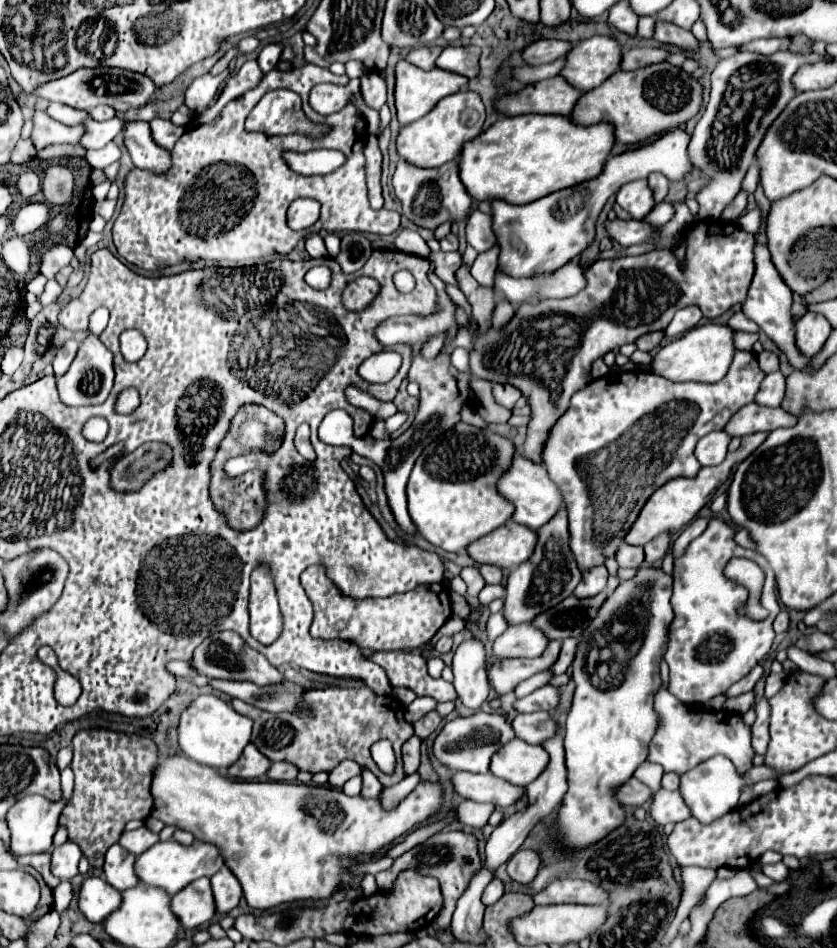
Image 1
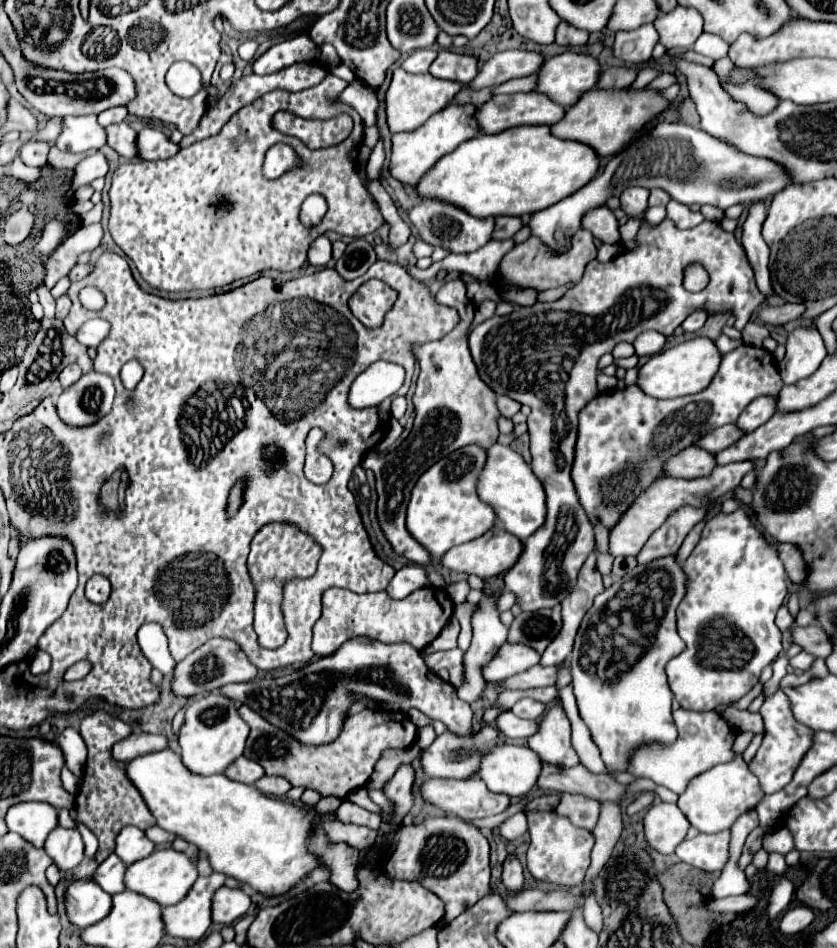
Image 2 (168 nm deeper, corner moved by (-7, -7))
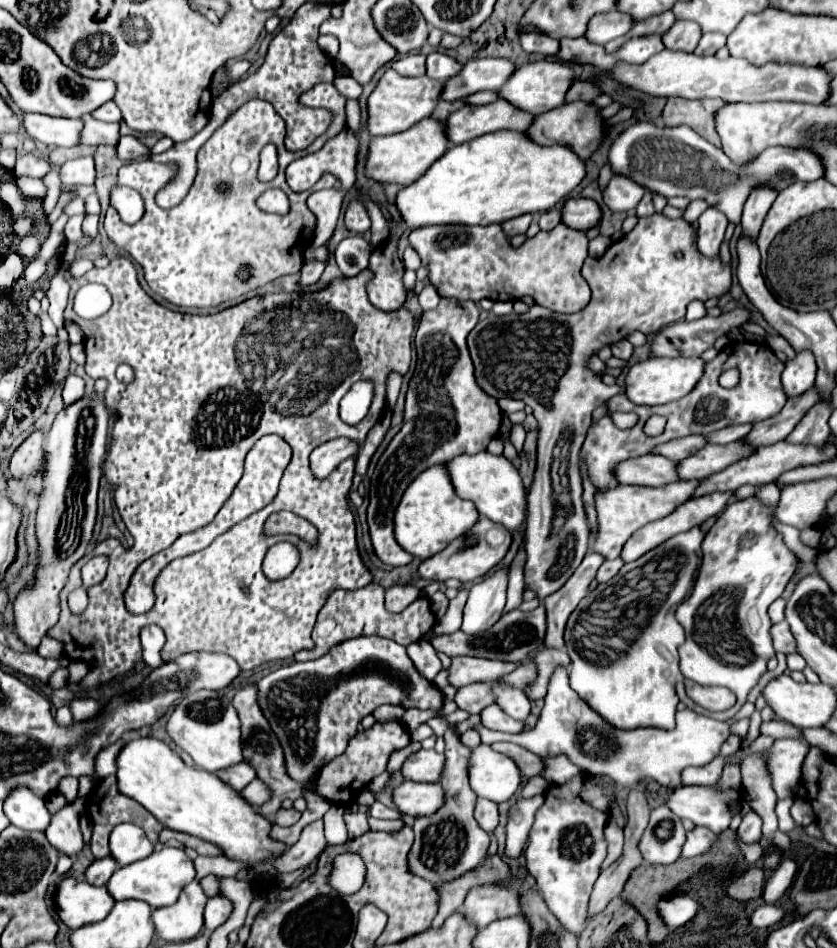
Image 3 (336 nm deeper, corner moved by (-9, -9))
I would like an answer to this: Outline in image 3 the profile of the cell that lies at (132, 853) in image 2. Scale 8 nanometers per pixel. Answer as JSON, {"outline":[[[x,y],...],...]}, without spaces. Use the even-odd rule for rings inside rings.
{"outline":[[[121,823],[111,831],[109,849],[117,865],[129,865],[153,853],[153,843],[147,839],[141,827],[133,823]]]}

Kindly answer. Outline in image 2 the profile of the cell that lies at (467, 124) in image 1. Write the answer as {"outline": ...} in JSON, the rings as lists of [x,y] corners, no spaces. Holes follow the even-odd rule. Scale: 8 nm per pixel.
{"outline":[[[451,103],[449,107],[441,109],[439,113],[435,113],[431,119],[425,121],[423,127],[411,131],[411,133],[395,133],[391,137],[393,143],[393,151],[391,151],[391,163],[389,163],[389,171],[395,179],[399,179],[405,185],[417,185],[419,179],[445,155],[455,151],[463,141],[469,141],[477,135],[481,135],[481,127],[475,119],[475,111],[477,107],[473,103],[465,103],[465,105],[457,105]]]}

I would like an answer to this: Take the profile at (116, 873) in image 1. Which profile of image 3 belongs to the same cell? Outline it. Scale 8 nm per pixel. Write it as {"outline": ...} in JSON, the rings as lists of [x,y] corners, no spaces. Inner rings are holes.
{"outline":[[[103,857],[93,861],[87,869],[85,869],[85,879],[91,885],[107,885],[109,877],[113,875],[113,871],[117,869],[117,863],[113,857]]]}

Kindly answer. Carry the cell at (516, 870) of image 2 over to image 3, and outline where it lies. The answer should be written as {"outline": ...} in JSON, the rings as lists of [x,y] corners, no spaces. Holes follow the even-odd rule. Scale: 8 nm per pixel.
{"outline":[[[535,795],[529,799],[519,797],[517,803],[509,809],[509,821],[507,821],[507,847],[505,855],[507,857],[519,857],[527,843],[529,829],[533,825],[537,809],[543,805],[543,795]]]}

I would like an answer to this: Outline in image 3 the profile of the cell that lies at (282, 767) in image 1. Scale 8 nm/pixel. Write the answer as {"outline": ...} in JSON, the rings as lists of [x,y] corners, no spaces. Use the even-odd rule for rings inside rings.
{"outline":[[[253,779],[243,789],[243,799],[249,799],[251,805],[259,807],[259,803],[265,803],[265,799],[267,799],[267,787],[263,783],[259,783],[259,779]]]}

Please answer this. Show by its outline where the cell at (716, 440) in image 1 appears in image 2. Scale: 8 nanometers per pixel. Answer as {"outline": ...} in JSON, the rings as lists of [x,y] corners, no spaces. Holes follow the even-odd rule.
{"outline":[[[695,445],[691,449],[685,449],[683,453],[671,457],[665,465],[669,477],[681,477],[681,479],[707,477],[713,473],[715,467],[717,467],[715,453],[695,447]]]}

